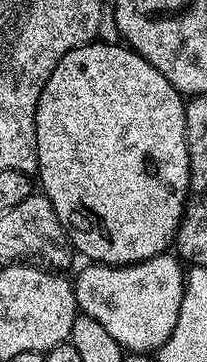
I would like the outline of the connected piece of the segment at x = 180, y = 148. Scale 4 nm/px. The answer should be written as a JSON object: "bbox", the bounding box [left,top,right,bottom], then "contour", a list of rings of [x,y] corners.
{"bbox":[34,40,190,266],"contour":[[[95,40],[89,42],[87,46],[80,48],[72,48],[72,52],[68,52],[64,56],[64,60],[60,60],[56,64],[56,68],[52,68],[52,76],[48,76],[48,80],[44,84],[44,88],[40,92],[40,100],[38,107],[34,113],[34,127],[36,128],[36,144],[38,145],[38,168],[36,171],[36,178],[42,181],[40,186],[41,193],[45,194],[46,198],[52,204],[52,208],[56,212],[56,216],[62,222],[62,227],[65,228],[66,233],[70,239],[71,247],[75,251],[78,250],[94,264],[101,264],[104,266],[133,266],[135,262],[147,262],[149,258],[155,258],[158,254],[167,253],[171,249],[172,243],[175,241],[178,233],[178,226],[182,223],[182,213],[186,210],[186,196],[190,192],[190,161],[188,160],[188,140],[186,139],[186,102],[183,95],[179,94],[176,87],[168,84],[168,80],[164,80],[164,76],[156,68],[152,68],[152,64],[148,64],[148,60],[144,60],[139,56],[135,50],[130,49],[125,44],[118,42],[103,42]]]}

